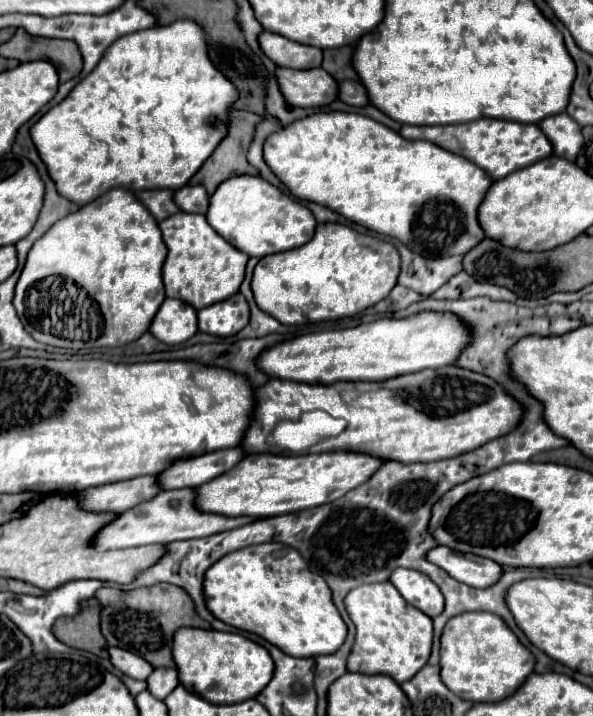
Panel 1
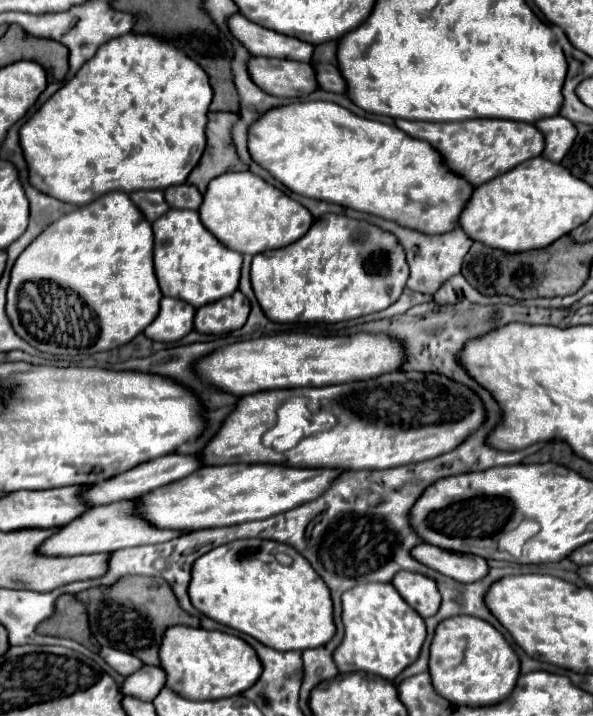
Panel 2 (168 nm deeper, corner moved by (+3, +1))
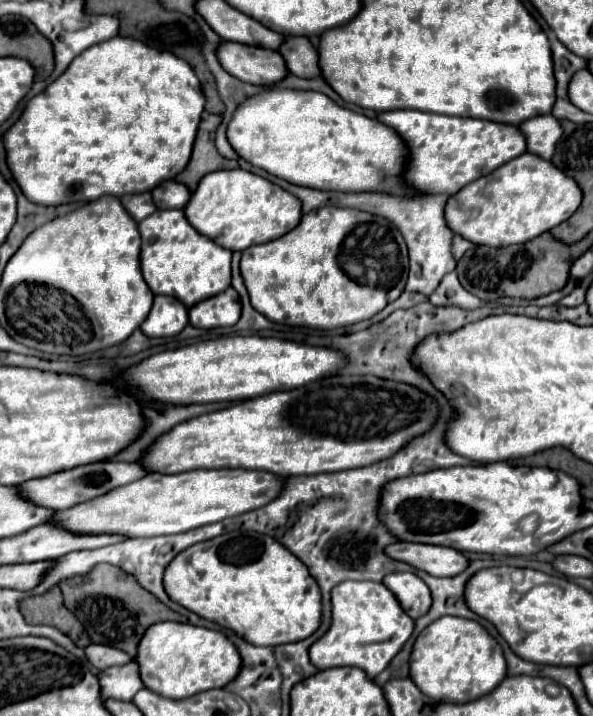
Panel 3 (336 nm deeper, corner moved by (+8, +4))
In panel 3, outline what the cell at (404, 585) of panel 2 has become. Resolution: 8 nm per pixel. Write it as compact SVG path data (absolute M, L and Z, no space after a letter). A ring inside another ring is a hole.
M390 573L382 581L398 599L400 607L406 611L408 617L418 619L428 613L432 605L430 589L424 581L412 573Z

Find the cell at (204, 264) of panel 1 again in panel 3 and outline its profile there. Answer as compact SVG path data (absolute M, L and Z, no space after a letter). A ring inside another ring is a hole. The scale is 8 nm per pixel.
M180 209L152 213L152 217L146 217L144 221L138 223L138 231L142 235L140 269L144 275L144 281L148 283L154 295L158 293L170 295L182 301L186 307L192 307L230 287L232 251L200 235L186 221Z

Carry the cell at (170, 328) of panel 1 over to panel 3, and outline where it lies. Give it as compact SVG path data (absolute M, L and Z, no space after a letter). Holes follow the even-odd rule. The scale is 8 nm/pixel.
M156 295L152 311L140 325L148 337L172 337L188 325L188 309L174 297Z

